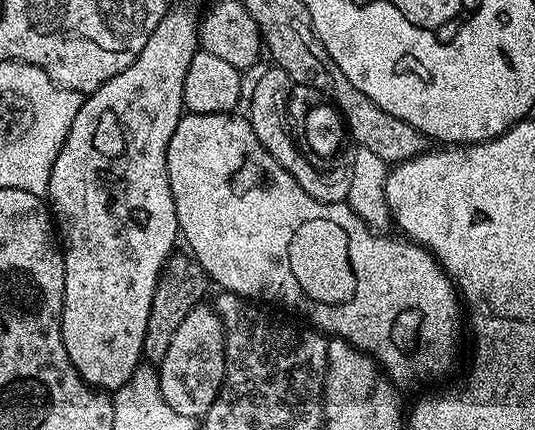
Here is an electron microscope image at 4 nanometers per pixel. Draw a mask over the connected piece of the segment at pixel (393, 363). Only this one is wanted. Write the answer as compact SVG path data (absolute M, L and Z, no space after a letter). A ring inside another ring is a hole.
M233 111L230 113L189 113L185 112L181 117L178 127L174 130L174 135L170 139L170 147L166 151L166 171L170 179L170 191L174 195L174 207L176 208L176 218L180 224L179 236L189 245L191 256L196 258L196 262L200 264L208 273L209 278L213 282L220 284L219 288L226 293L237 293L239 297L245 298L253 303L260 303L264 301L273 301L276 305L281 305L284 309L297 309L303 320L307 322L311 328L319 329L321 333L327 335L332 339L339 339L350 343L355 349L360 349L363 353L369 353L373 359L376 360L377 365L384 370L389 381L395 383L397 386L412 385L415 381L428 381L431 377L440 377L452 365L452 360L456 357L456 344L460 341L460 313L462 317L462 302L458 296L458 290L452 283L451 277L444 272L444 268L440 266L435 255L428 249L423 249L422 246L416 244L415 241L403 236L395 235L396 237L388 237L392 235L381 235L379 232L373 231L370 227L366 227L366 223L362 223L362 219L358 219L358 215L354 210L342 201L316 201L310 195L306 195L306 191L302 191L302 187L298 187L298 183L282 168L278 163L278 159L274 159L274 155L270 155L270 151L266 151L266 147L262 147L262 143L258 141L258 135L254 135L252 130L252 122L248 120L247 116L241 115L239 112Z

